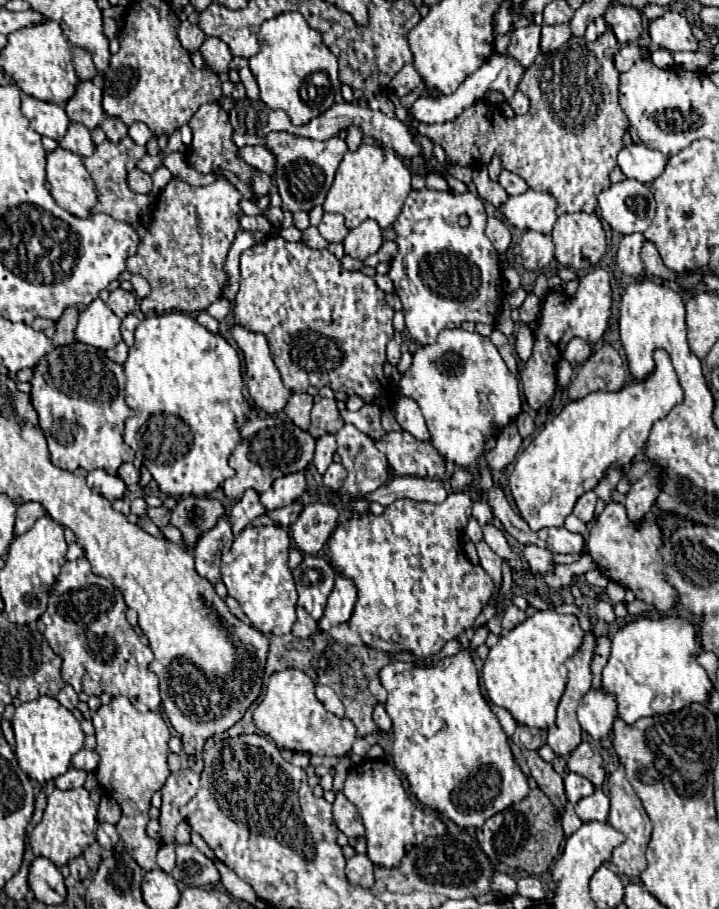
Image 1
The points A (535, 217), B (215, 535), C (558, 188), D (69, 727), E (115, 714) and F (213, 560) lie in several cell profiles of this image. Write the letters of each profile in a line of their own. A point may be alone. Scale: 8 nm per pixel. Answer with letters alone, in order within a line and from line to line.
A
B F
C
D
E

